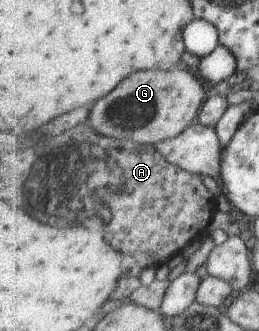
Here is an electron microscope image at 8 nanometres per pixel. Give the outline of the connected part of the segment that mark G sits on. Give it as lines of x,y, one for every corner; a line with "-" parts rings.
154,69
135,72
122,81
108,96
92,104
87,121
100,135
129,140
141,145
153,145
176,138
197,122
198,110
207,100
207,90
186,70

